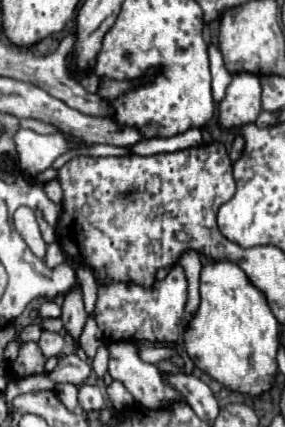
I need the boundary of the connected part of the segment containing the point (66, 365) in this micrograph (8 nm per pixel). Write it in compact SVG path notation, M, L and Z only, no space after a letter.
M68 352L66 356L60 358L58 362L58 368L50 374L46 374L48 378L52 378L54 382L68 382L68 384L74 384L74 386L82 386L88 378L90 378L90 364L80 360L76 354Z

